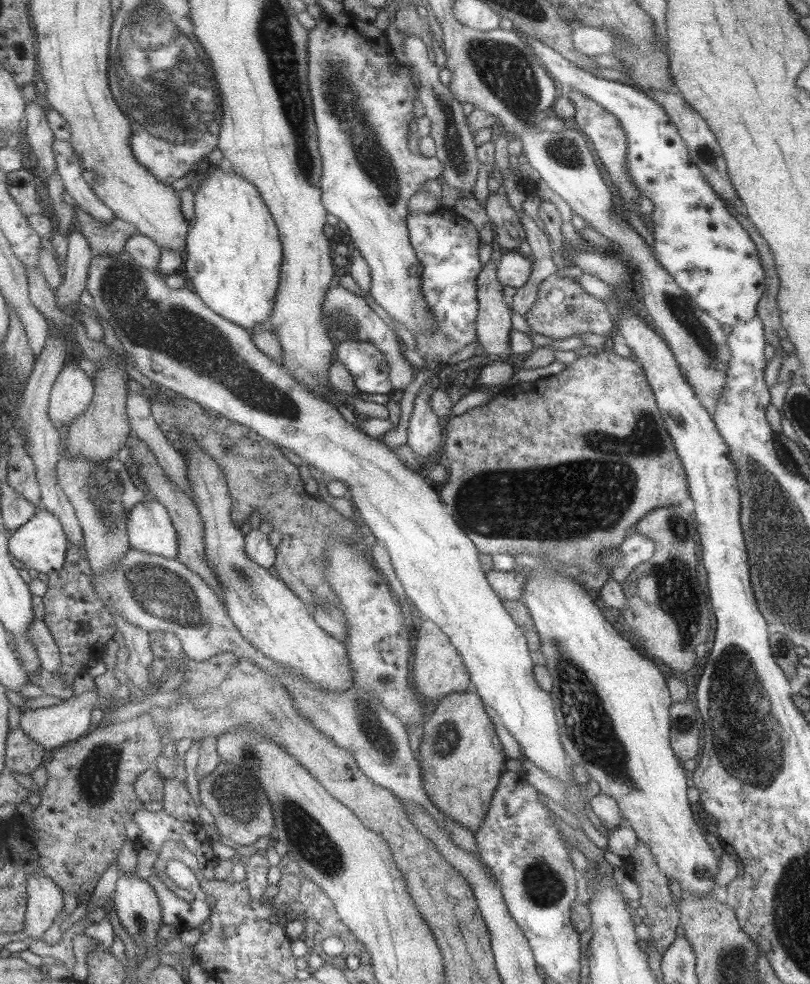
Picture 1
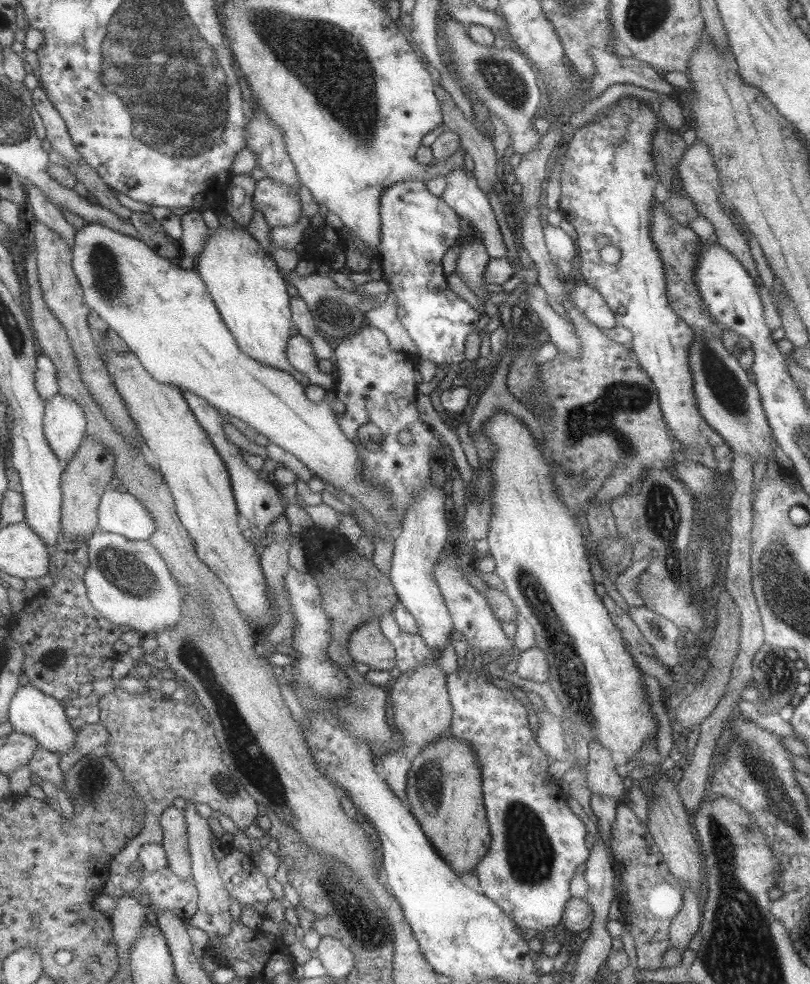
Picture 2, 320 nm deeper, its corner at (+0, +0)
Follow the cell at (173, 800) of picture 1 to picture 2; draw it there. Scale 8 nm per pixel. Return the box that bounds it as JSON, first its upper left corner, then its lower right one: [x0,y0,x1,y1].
[158,805,192,880]

